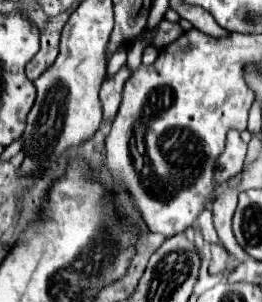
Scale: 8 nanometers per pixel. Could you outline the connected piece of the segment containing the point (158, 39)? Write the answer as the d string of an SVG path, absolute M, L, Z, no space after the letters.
M163 22L157 26L157 32L153 36L153 46L155 48L165 48L169 46L171 42L175 42L179 36L183 34L183 28L179 24L173 24L173 22Z

